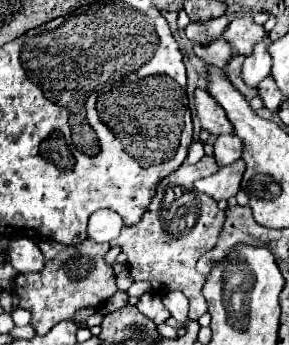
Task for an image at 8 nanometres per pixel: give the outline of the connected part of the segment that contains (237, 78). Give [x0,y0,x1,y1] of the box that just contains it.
[227,54,259,98]

